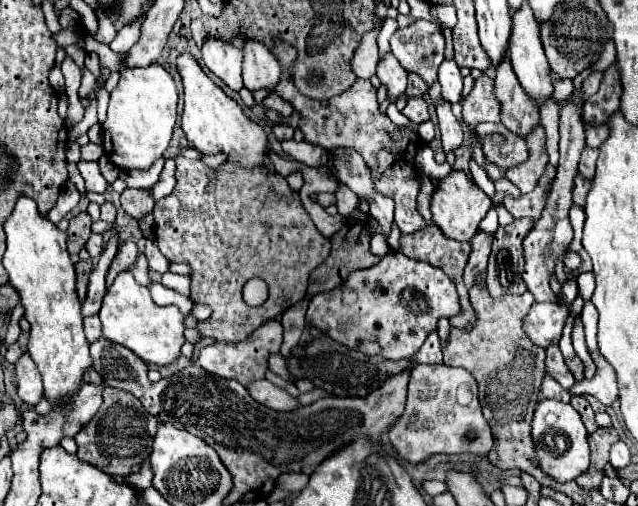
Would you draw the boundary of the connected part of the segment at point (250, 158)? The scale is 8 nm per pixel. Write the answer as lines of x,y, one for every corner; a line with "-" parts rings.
181,53
175,59
175,67
183,79
185,87
185,109
181,115
181,127
189,139
189,145
209,153
231,153
229,161
241,163
243,167
255,167
265,163
267,155
267,135
265,131
253,123
241,109
237,101
227,97
219,85
215,85
199,67
191,53

